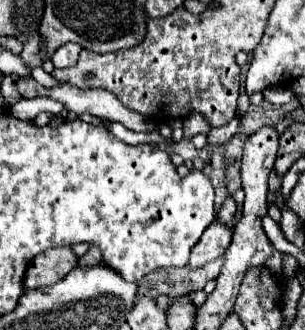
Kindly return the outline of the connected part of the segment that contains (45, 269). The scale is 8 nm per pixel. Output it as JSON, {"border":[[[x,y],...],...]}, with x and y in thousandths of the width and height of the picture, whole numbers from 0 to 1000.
{"border":[[[167,752],[154,764],[134,764],[102,788],[102,800],[82,818],[75,836],[75,873],[134,873],[167,867],[193,855],[233,812],[252,806],[252,776],[233,764],[233,752]]]}

